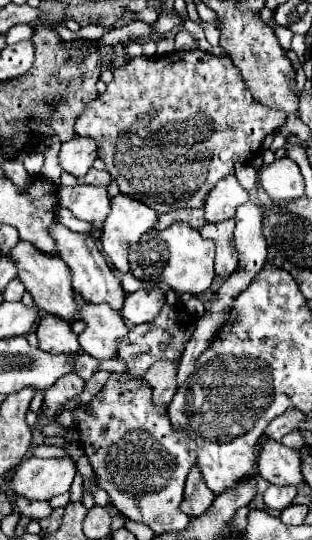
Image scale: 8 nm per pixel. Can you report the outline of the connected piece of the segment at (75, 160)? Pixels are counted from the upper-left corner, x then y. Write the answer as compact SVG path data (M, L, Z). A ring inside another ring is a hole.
M74 137L66 143L62 143L60 149L60 165L66 173L72 173L76 177L82 177L98 157L96 143L90 137Z

